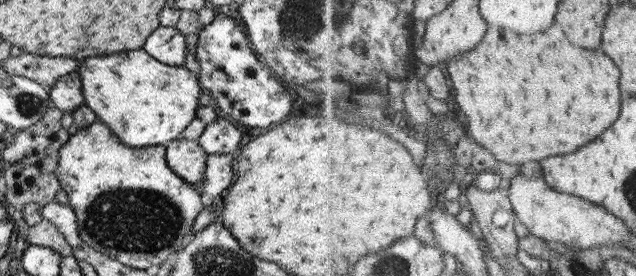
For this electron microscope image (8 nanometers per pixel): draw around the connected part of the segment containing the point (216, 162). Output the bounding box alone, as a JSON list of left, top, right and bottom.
[198,155,233,199]

